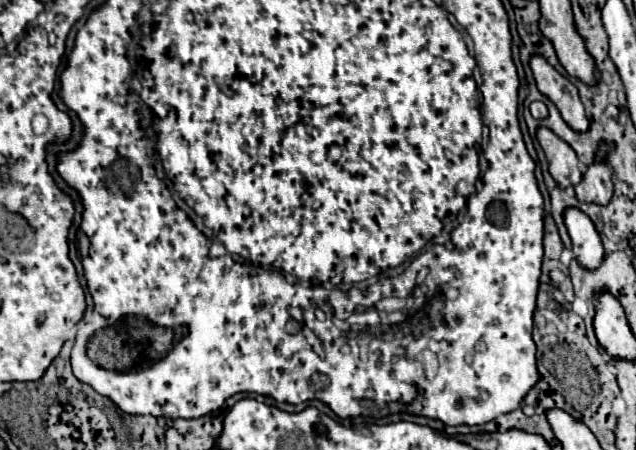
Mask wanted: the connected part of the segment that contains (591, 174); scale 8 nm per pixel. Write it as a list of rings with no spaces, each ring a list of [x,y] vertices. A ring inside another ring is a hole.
[[[601,144],[599,152],[597,152],[597,162],[585,170],[581,184],[575,186],[579,202],[593,202],[599,206],[609,204],[609,200],[613,196],[611,172],[609,172],[609,166],[605,162],[601,162],[607,152],[609,152],[609,146]]]

